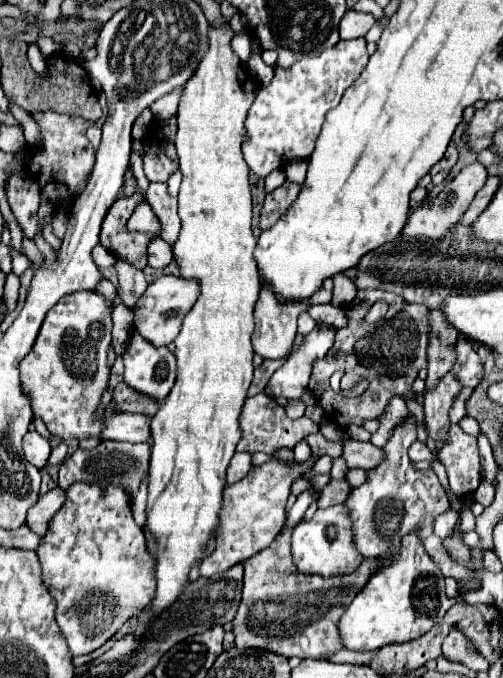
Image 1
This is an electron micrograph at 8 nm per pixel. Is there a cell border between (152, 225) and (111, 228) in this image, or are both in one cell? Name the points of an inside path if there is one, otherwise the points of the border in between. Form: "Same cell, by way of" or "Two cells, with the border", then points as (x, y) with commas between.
Two cells, with the border (145, 200), (136, 207), (126, 227), (130, 231), (150, 232), (157, 236)

